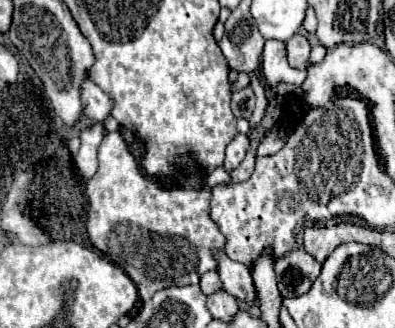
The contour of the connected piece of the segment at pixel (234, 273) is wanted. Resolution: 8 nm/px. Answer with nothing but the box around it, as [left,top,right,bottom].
[214,253,258,305]

